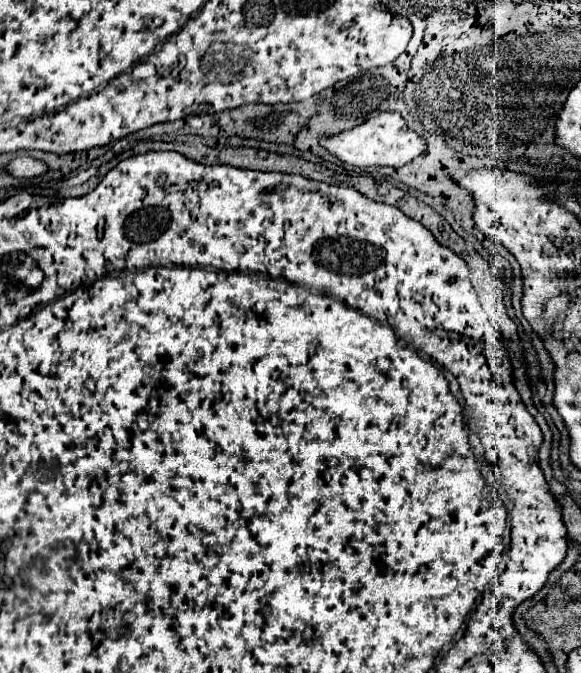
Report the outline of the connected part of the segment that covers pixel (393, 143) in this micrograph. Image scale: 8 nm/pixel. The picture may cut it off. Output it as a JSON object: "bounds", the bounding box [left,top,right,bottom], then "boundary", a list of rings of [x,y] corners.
{"bounds":[318,111,426,167],"boundary":[[[384,111],[376,117],[364,121],[358,127],[346,129],[338,135],[324,135],[318,139],[320,147],[324,147],[330,155],[340,159],[342,163],[354,165],[354,167],[404,167],[418,155],[426,151],[426,141],[412,131],[400,113],[396,111]]]}

